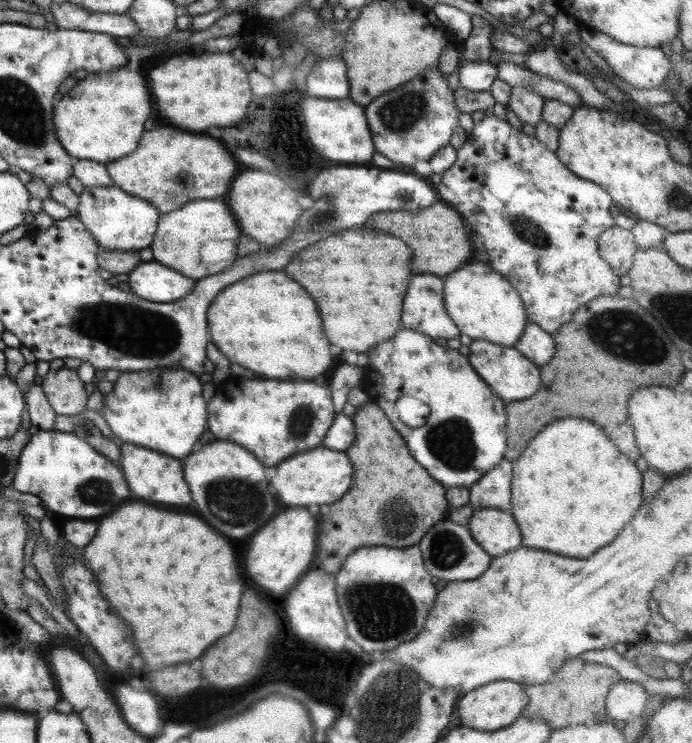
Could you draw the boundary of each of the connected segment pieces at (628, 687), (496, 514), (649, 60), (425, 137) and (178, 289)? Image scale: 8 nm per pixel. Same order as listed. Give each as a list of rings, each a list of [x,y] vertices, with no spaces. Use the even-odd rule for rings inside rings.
[[[620,679],[606,696],[607,721],[617,725],[632,724],[649,699],[641,683]]]
[[[479,508],[472,512],[466,525],[472,539],[490,558],[502,556],[521,544],[521,533],[509,512]]]
[[[579,26],[580,39],[594,50],[598,56],[605,58],[605,62],[611,67],[620,80],[636,90],[660,88],[667,73],[672,70],[673,64],[665,57],[662,48],[659,47],[636,47],[615,42],[610,36],[595,31],[587,26]]]
[[[430,68],[406,84],[382,92],[366,104],[364,115],[377,158],[412,166],[415,160],[428,161],[438,148],[449,144],[452,130],[458,125],[452,93],[445,76]]]
[[[155,260],[141,261],[128,273],[128,285],[135,296],[155,303],[171,303],[191,293],[195,281]]]

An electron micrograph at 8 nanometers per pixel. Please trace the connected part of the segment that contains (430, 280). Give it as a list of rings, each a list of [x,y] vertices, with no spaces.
[[[419,274],[413,276],[407,288],[407,294],[403,298],[403,310],[401,310],[401,324],[402,328],[410,328],[415,332],[420,332],[429,336],[432,340],[443,338],[446,341],[459,338],[459,329],[453,325],[449,315],[444,308],[443,303],[443,282],[442,278],[435,278],[431,274]]]

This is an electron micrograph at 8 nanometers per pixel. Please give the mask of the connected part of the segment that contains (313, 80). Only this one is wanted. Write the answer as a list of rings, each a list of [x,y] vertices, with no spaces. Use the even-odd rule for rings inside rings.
[[[339,55],[319,57],[305,78],[309,97],[340,99],[348,96],[346,64]]]

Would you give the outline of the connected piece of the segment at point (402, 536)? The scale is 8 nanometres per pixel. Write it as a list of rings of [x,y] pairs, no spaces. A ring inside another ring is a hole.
[[[369,402],[355,406],[352,422],[355,438],[344,453],[355,468],[353,484],[339,502],[329,506],[329,518],[317,522],[315,556],[319,558],[319,566],[333,576],[355,548],[407,548],[416,545],[429,528],[447,517],[449,511],[445,500],[446,487],[431,480],[431,476],[409,456],[405,441],[381,408]]]

